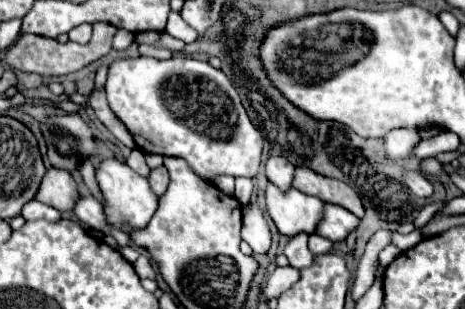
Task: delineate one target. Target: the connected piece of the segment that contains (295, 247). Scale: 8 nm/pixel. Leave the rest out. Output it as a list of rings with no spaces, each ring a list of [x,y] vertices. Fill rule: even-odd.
[[[297,233],[295,237],[291,237],[291,241],[285,247],[285,255],[289,259],[289,265],[301,269],[301,267],[309,267],[313,261],[313,253],[307,249],[307,233]]]

